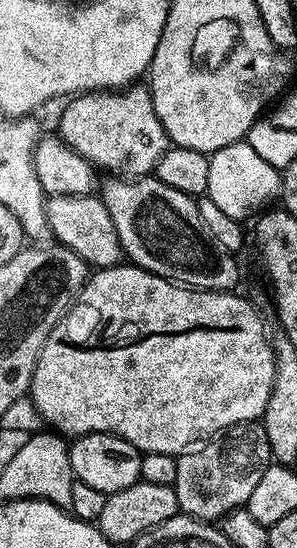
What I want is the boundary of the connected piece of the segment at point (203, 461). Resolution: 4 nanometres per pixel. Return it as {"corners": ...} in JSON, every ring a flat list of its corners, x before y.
{"corners":[[261,422,238,424,224,434,180,453,177,456,177,477,173,483,178,509,196,520,220,521,236,508,244,508,259,478,263,478,263,470,269,468,272,460,273,451]]}

